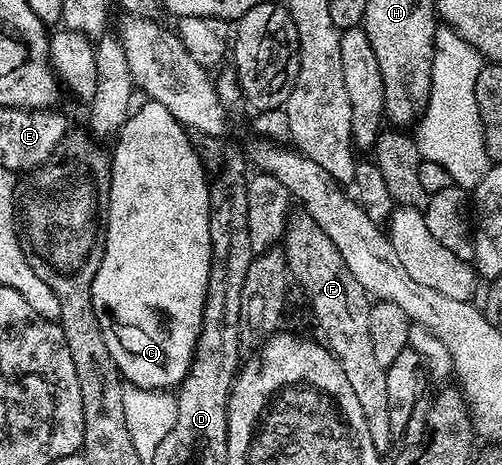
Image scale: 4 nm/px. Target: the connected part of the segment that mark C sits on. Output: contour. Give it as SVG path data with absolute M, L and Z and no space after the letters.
M144 101L129 114L128 122L122 128L122 136L117 142L119 148L118 172L116 189L112 194L112 216L108 219L108 228L104 230L104 256L102 265L92 282L92 308L98 317L98 325L102 329L102 337L106 337L106 345L110 348L110 357L118 365L120 374L133 387L150 387L153 389L176 389L186 377L186 373L192 364L192 354L196 348L196 342L202 329L202 317L204 316L204 302L206 291L210 281L210 261L212 260L212 246L210 245L210 186L209 172L204 170L202 161L192 144L191 134L184 124L166 109L166 105Z

